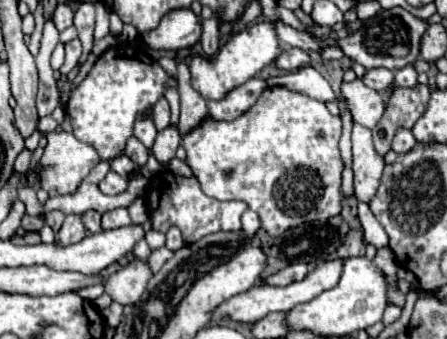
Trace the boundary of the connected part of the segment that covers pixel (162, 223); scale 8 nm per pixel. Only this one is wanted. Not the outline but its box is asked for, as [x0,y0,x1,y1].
[144,170,248,244]

